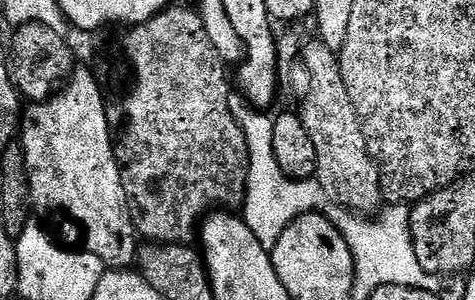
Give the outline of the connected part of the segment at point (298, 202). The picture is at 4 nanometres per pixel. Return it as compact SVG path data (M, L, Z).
M241 95L230 97L230 109L234 120L242 127L242 133L248 146L250 166L246 169L246 199L244 201L244 219L258 241L268 250L284 234L284 230L296 217L305 212L317 212L327 207L326 192L318 185L317 179L292 180L284 176L276 158L272 154L273 119L258 110L251 110Z

